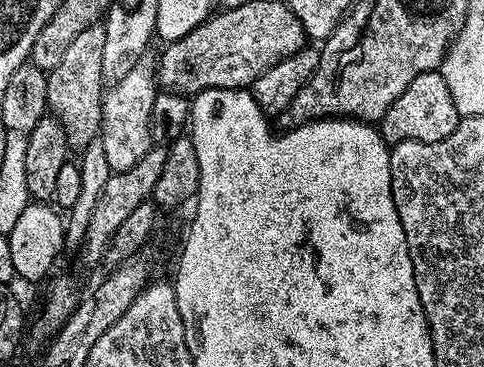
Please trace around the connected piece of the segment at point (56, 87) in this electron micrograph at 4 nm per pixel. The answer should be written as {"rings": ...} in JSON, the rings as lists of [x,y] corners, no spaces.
{"rings":[[[101,23],[93,24],[85,31],[81,31],[67,51],[55,63],[55,67],[48,70],[47,76],[47,109],[52,116],[56,117],[61,124],[61,133],[65,137],[66,146],[70,150],[85,149],[89,144],[94,144],[98,138],[101,127],[101,103],[103,100],[103,89],[101,93],[101,81],[103,74],[101,64],[103,63],[103,47],[105,46],[105,26]]]}

